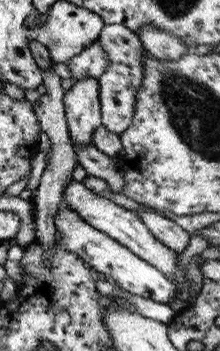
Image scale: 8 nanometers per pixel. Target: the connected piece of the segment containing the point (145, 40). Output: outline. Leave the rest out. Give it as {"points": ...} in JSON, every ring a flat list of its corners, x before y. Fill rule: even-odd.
{"points":[[149,23,143,24,140,28,138,40,146,54,161,60,173,60,187,52,185,46,179,44,181,40,177,40,175,36,169,36,167,31,152,27]]}

